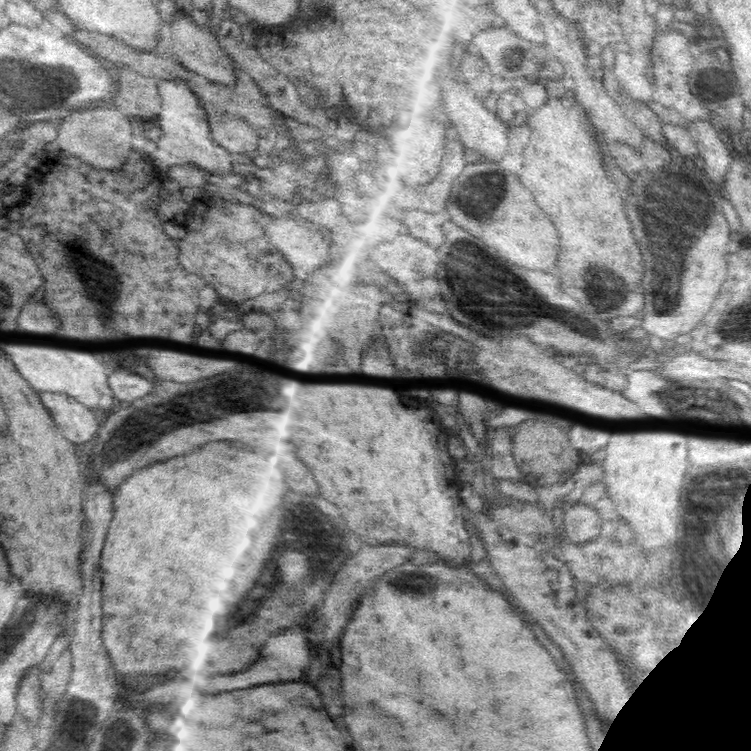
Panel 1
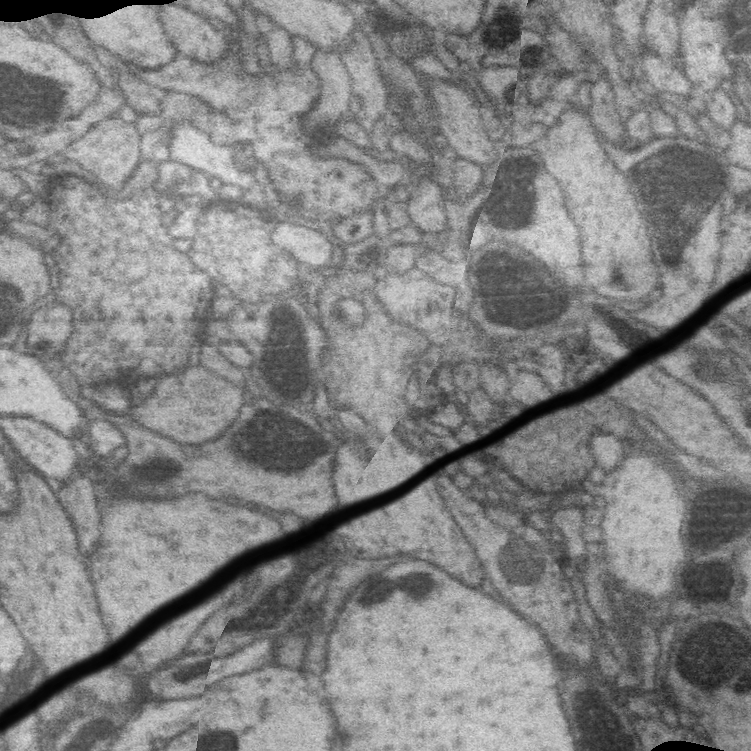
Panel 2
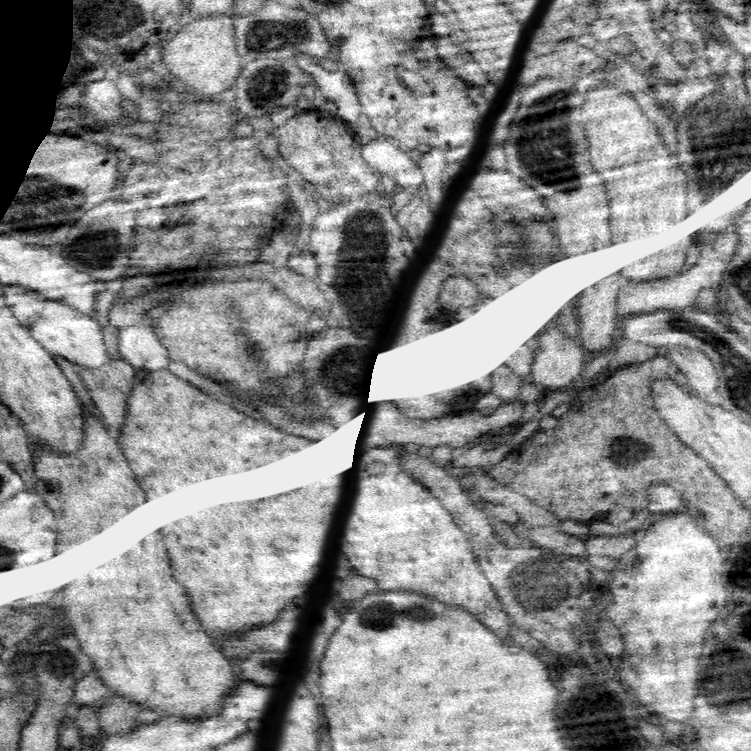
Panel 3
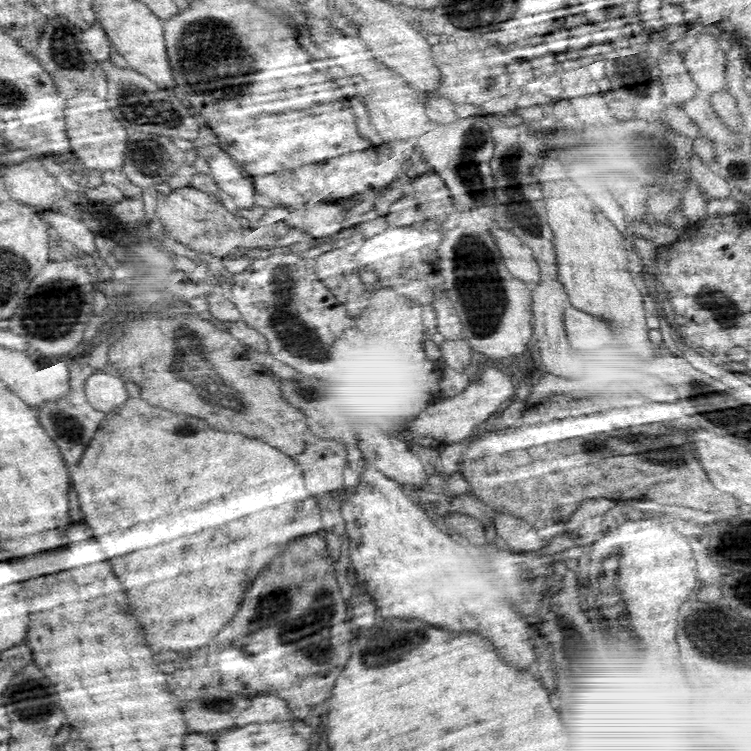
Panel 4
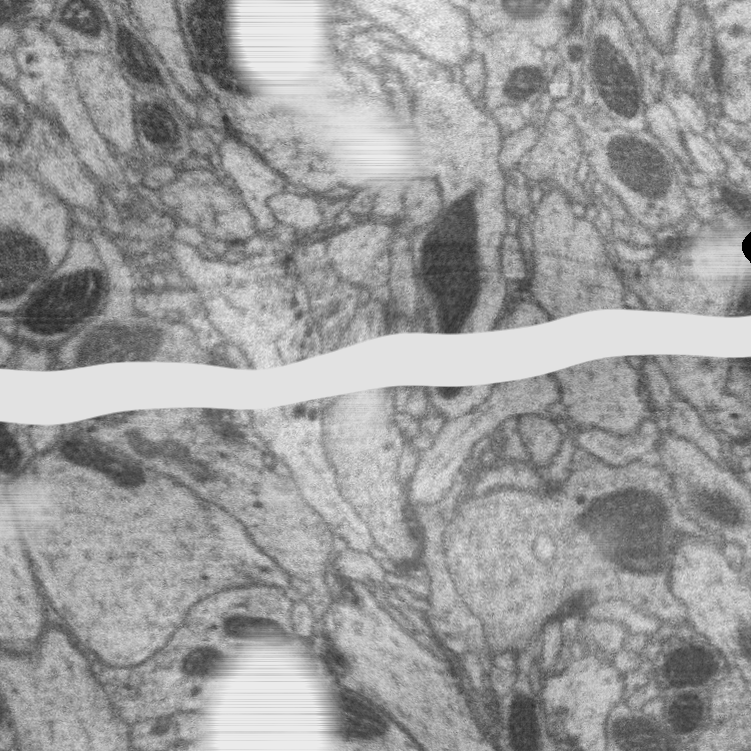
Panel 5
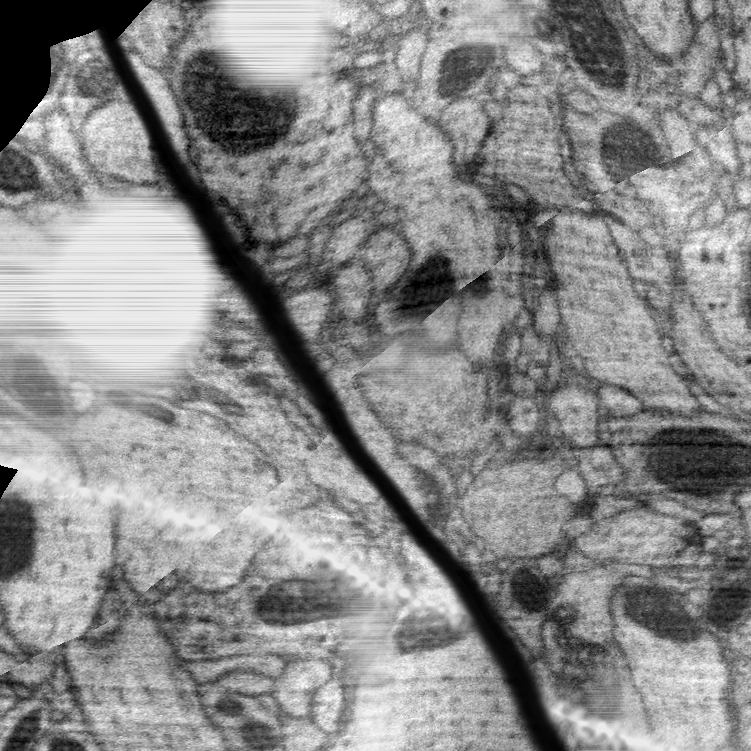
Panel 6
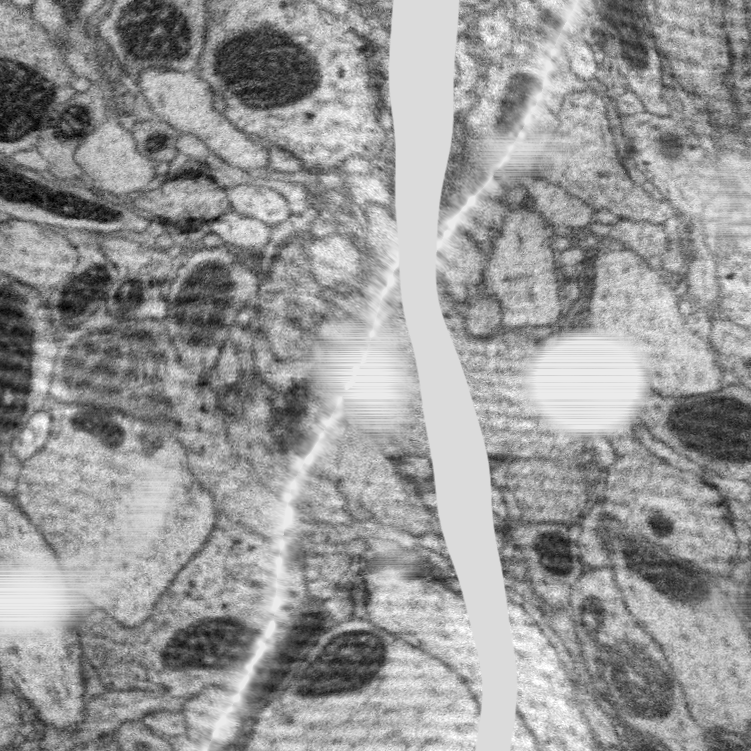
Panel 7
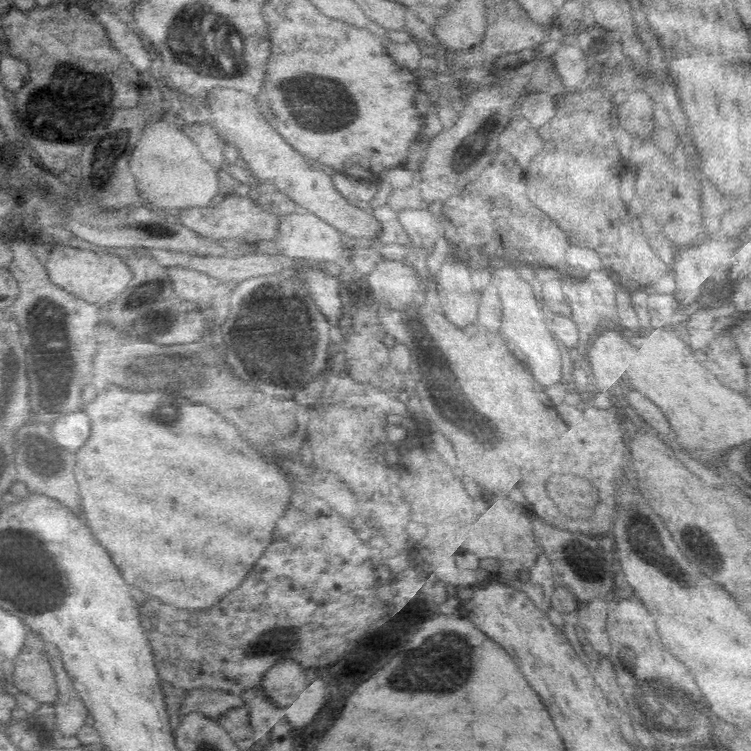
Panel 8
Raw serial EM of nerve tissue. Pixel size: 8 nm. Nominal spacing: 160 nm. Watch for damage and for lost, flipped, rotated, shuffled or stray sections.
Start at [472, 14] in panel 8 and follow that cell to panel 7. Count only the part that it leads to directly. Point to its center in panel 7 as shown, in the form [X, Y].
[497, 34]

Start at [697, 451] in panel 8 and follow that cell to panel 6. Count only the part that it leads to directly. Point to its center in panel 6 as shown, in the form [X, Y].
[599, 310]

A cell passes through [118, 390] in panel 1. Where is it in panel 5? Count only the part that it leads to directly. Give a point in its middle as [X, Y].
[46, 430]

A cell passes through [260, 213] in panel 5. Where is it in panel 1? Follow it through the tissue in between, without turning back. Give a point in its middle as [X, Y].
[186, 138]

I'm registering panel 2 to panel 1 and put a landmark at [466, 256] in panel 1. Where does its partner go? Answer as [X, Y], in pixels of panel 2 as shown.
[493, 247]

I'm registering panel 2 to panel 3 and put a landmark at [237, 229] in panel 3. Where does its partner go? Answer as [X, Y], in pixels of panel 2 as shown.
[164, 323]

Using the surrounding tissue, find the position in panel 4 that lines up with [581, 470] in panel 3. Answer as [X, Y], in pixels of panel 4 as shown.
[549, 466]

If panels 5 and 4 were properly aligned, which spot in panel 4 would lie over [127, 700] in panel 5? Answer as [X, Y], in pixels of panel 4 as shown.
[177, 676]

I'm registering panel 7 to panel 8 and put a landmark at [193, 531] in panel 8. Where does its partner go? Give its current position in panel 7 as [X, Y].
[122, 534]

